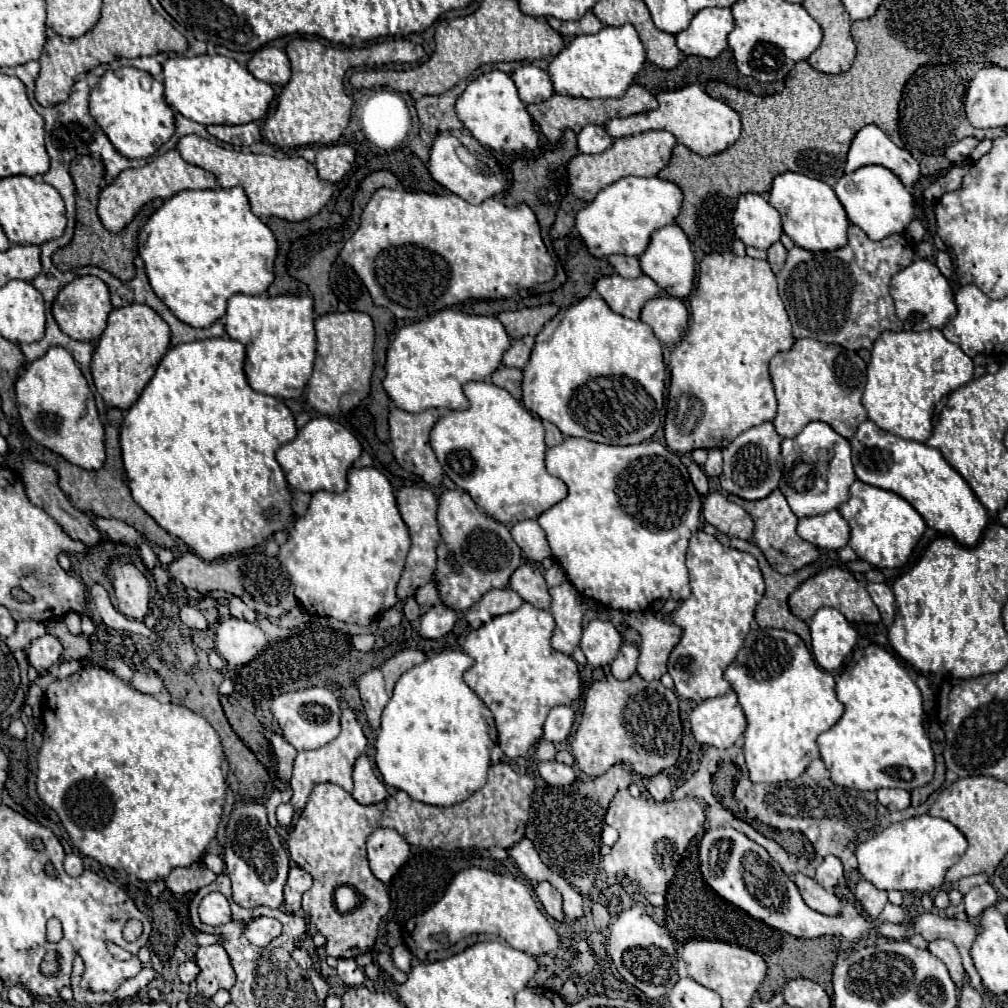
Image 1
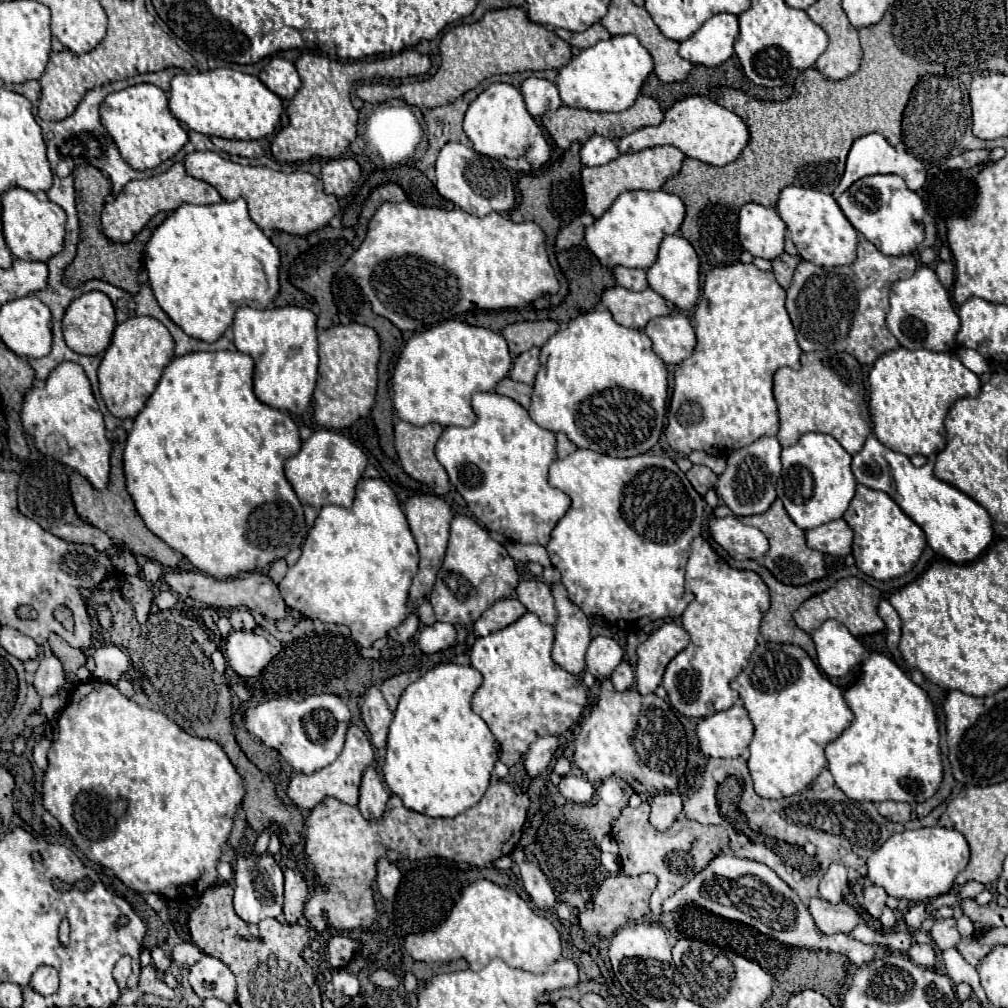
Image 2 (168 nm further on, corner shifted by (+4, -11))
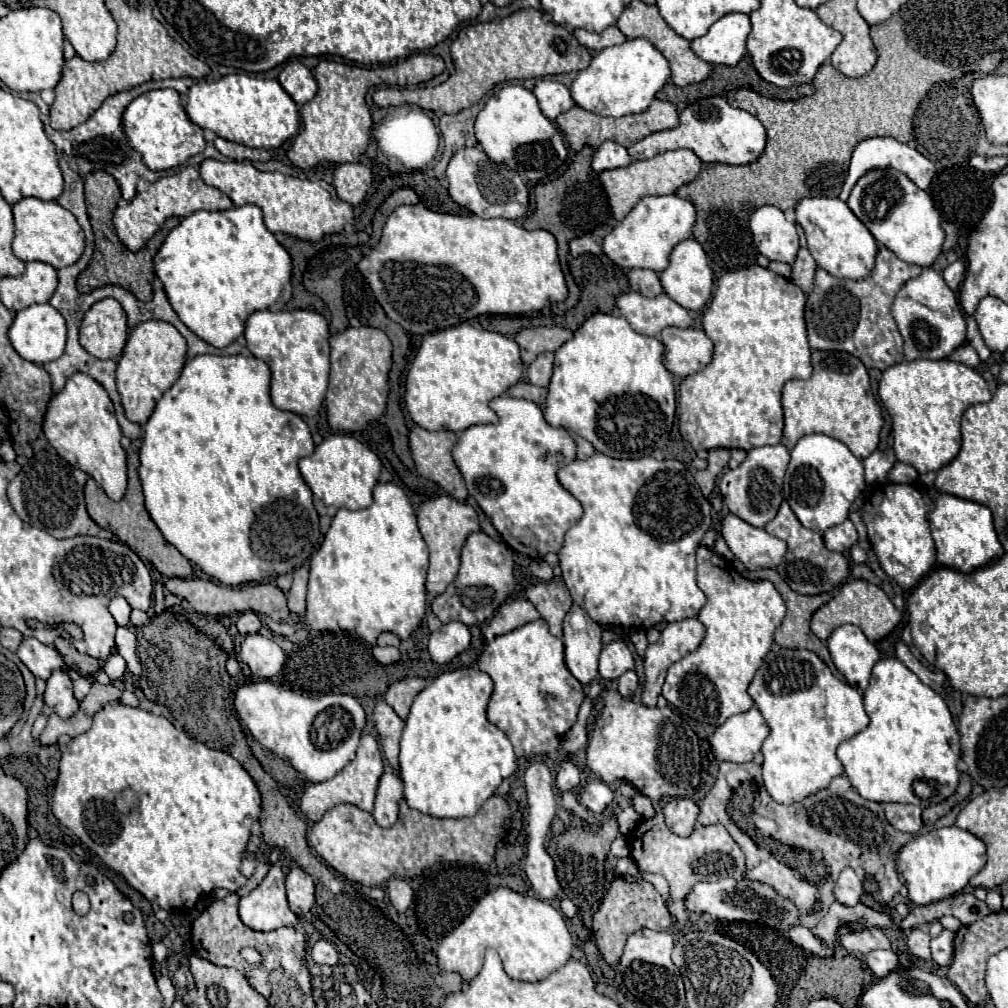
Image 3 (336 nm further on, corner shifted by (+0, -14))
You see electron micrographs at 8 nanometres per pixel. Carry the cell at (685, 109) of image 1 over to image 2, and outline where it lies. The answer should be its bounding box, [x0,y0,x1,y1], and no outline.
[617,95,749,167]

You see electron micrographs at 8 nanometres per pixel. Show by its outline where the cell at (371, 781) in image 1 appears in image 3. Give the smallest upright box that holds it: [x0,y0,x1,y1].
[373,774,403,828]

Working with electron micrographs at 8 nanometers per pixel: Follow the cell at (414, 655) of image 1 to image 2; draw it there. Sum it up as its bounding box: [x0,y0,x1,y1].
[381,669,419,711]

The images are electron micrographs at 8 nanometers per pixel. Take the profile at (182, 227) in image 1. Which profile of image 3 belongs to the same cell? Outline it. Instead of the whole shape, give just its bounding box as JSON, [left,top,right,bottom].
[155,204,291,348]

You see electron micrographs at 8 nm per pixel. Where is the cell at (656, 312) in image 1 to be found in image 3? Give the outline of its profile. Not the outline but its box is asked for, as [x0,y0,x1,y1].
[661,328,713,378]

